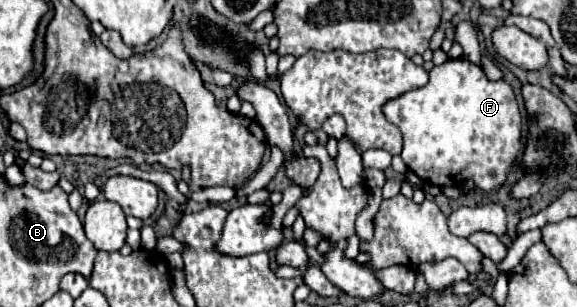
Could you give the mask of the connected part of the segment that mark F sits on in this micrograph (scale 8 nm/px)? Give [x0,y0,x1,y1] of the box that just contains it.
[384,57,522,191]

